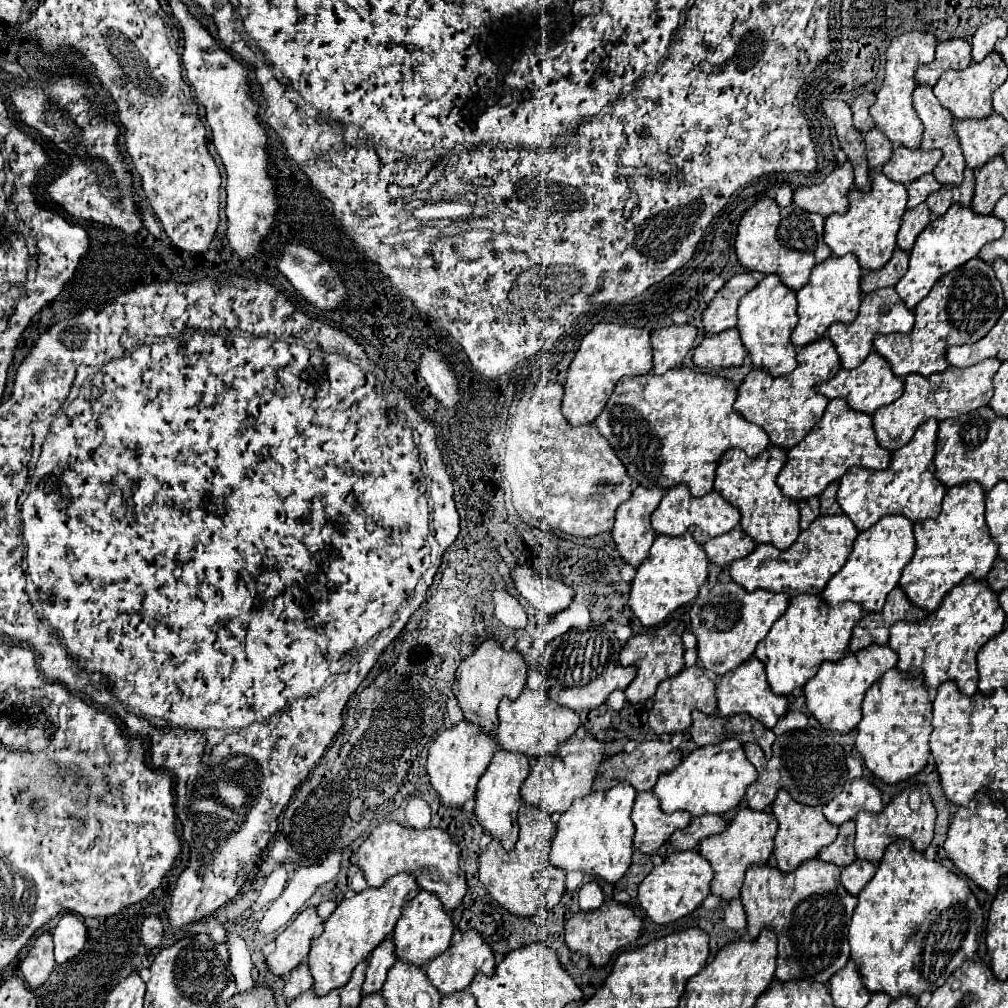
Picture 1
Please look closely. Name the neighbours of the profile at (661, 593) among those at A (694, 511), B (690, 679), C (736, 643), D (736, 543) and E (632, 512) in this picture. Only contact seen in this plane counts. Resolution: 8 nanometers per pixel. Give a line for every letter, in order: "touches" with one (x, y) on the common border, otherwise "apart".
A: touches (681, 535)
B: apart
C: touches (695, 598)
D: touches (705, 553)
E: touches (648, 551)

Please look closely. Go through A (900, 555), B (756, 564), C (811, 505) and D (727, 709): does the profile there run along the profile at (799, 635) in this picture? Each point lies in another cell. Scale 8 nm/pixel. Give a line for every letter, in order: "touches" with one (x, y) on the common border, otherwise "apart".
A: touches (842, 602)
B: touches (805, 592)
C: apart
D: touches (767, 678)

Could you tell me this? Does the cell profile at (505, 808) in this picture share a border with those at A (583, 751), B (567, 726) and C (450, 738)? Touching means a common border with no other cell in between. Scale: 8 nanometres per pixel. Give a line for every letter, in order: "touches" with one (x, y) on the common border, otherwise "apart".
A: touches (521, 786)
B: touches (515, 751)
C: touches (482, 774)

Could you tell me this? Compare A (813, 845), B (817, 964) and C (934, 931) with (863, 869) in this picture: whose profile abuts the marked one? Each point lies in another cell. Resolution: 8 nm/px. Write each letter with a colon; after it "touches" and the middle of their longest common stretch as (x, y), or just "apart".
A: apart
B: touches (844, 886)
C: touches (869, 880)

